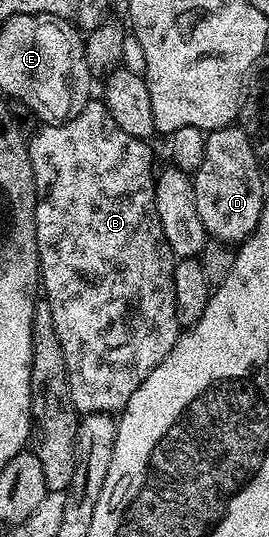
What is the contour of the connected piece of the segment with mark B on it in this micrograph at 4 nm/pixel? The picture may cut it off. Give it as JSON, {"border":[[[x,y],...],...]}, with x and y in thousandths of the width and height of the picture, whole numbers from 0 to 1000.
{"border":[[[338,184],[260,225],[219,233],[160,231],[156,242],[104,263],[112,302],[126,320],[126,352],[141,359],[141,384],[126,399],[141,417],[141,497],[149,503],[149,531],[171,538],[171,561],[193,601],[208,609],[208,624],[223,631],[223,646],[238,654],[245,696],[260,715],[268,750],[290,760],[294,771],[405,769],[450,771],[468,760],[476,743],[550,706],[550,698],[639,654],[639,646],[665,631],[669,607],[654,587],[654,549],[647,547],[647,495],[654,480],[636,467],[617,439],[602,436],[602,417],[587,406],[587,387],[572,376],[572,341],[580,313],[572,292],[539,261],[476,251],[435,235],[431,222],[416,222],[409,205],[375,186]]]}

